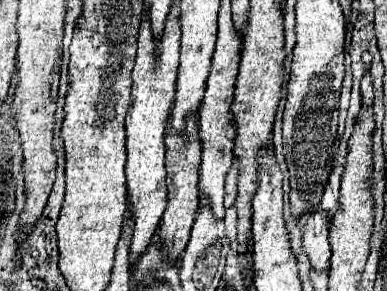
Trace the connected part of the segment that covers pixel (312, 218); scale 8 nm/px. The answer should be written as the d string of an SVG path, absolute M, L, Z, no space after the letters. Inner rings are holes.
M321 209L309 213L307 225L305 225L305 253L311 259L311 265L317 271L329 269L329 257L331 257L331 247L329 247L329 219L321 213Z

